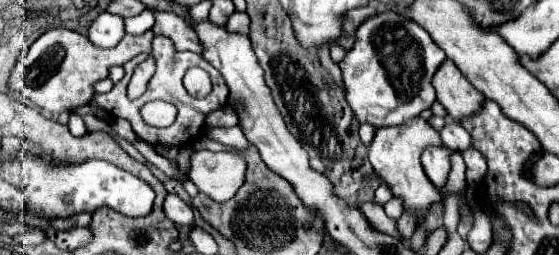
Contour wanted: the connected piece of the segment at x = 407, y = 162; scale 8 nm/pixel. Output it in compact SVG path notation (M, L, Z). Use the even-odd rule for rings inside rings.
M414 118L408 124L402 126L390 126L390 128L378 128L372 144L368 146L368 158L376 174L380 174L382 182L392 188L394 196L404 198L404 210L416 212L422 218L426 216L428 208L432 202L436 202L436 192L432 190L432 182L426 178L422 164L420 164L420 154L426 146L430 144L440 144L438 132L428 124L424 118Z

